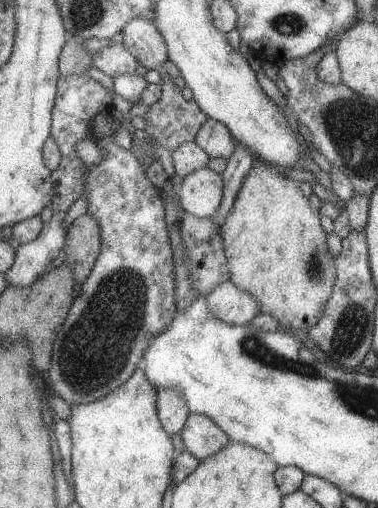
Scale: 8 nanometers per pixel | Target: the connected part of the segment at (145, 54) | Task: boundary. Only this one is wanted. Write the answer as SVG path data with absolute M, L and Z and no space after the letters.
M134 18L121 32L127 50L148 70L162 72L163 65L170 60L165 39L155 22Z

